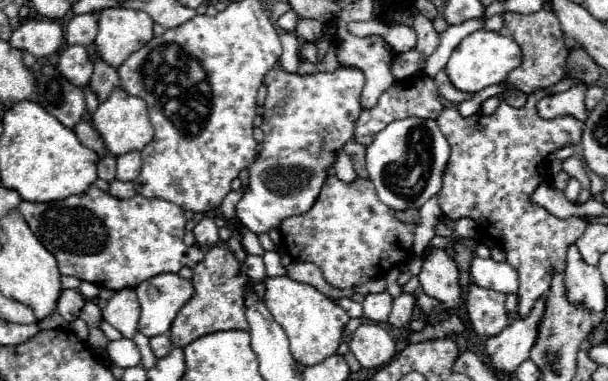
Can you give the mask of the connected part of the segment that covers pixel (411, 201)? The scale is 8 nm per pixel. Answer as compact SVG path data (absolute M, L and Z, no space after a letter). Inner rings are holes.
M404 118L394 120L366 148L366 170L376 186L378 198L392 210L422 208L426 200L442 188L442 174L450 156L450 144L440 132L436 120Z

